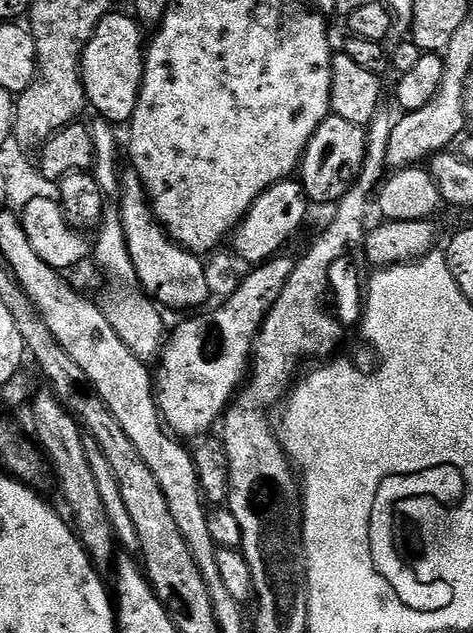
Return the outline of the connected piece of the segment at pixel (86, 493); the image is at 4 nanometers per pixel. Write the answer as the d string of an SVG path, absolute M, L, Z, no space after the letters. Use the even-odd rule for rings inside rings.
M50 391L36 392L30 402L30 409L31 417L35 420L35 431L39 435L38 444L50 468L52 465L56 475L59 476L59 493L63 496L64 503L67 504L66 512L73 522L75 534L79 536L83 549L91 556L96 571L100 575L110 574L117 561L117 552L115 553L117 542L113 523L109 523L105 502L101 499L97 488L97 478L93 476L93 470L89 468L89 459L85 459L85 443L83 442L85 434L74 415L67 412L63 404L56 399L55 394Z

